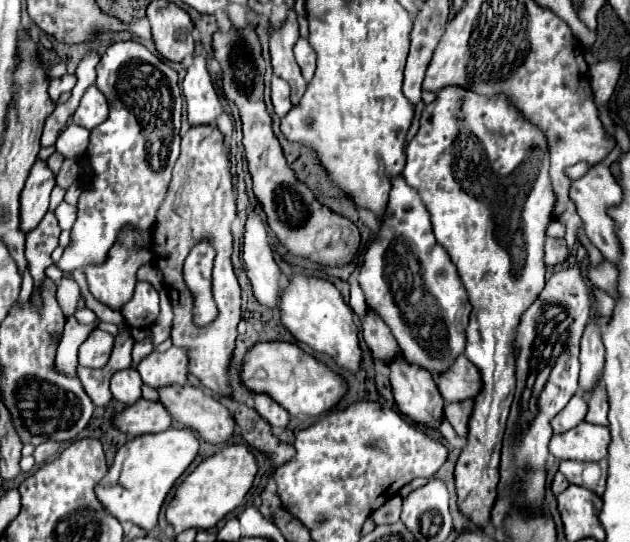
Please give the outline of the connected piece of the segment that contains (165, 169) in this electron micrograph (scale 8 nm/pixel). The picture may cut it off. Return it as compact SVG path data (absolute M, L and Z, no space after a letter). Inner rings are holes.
M135 40L115 42L107 48L107 52L101 56L101 62L97 64L95 86L109 102L109 118L91 130L87 156L93 178L77 204L79 212L71 230L73 246L63 252L59 262L55 262L55 266L63 272L73 272L85 264L101 264L125 224L133 224L137 230L147 230L153 226L157 208L161 206L161 200L165 200L165 192L169 188L173 164L180 154L181 88L177 84L177 72L169 64L165 64L159 56Z

